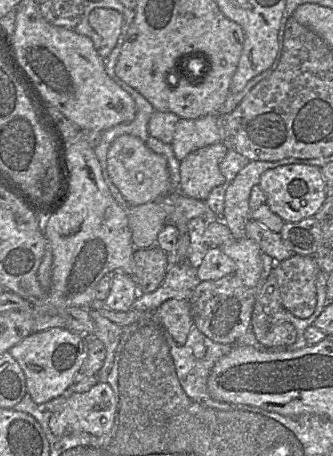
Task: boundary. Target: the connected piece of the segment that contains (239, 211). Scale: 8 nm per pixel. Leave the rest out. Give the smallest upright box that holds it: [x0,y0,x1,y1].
[221,157,302,239]

